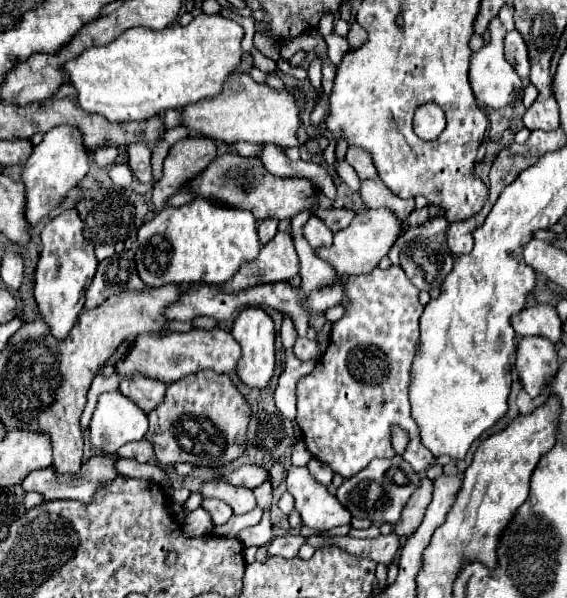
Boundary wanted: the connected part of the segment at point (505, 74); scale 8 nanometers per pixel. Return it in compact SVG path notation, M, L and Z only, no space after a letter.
M493 18L493 22L489 24L489 42L479 50L473 52L471 56L471 68L469 68L469 82L473 88L473 94L477 98L477 102L485 108L505 108L511 102L515 102L515 98L521 94L523 90L523 82L519 78L519 74L513 70L513 66L505 60L503 56L503 40L505 40L505 28L501 26L499 18Z

